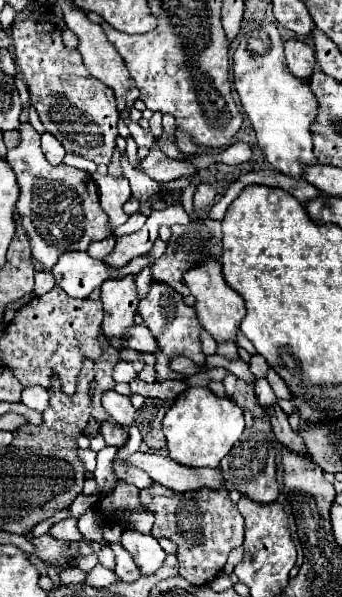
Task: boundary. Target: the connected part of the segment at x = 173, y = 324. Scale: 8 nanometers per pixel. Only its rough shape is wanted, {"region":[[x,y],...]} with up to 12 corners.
{"region":[[151,282],[137,310],[151,330],[155,380],[185,380],[177,356],[205,364],[195,310]]}

